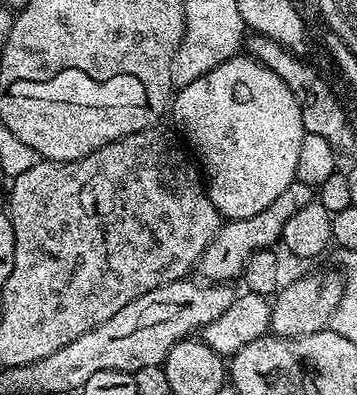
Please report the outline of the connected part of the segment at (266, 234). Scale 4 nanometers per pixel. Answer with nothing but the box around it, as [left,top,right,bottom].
[199,179,314,282]

